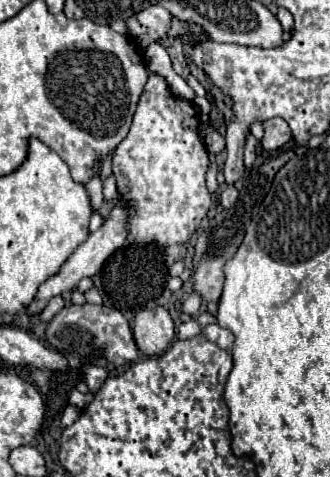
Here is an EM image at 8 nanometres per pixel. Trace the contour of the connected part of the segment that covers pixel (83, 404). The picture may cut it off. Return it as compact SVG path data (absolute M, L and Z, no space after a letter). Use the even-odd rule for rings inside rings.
M72 388L69 392L69 403L75 405L80 410L84 410L92 400L93 394L91 392L82 394L76 388Z

